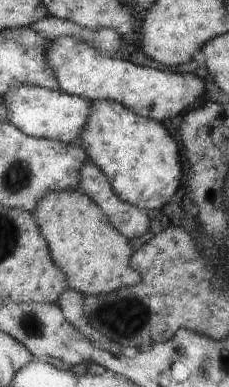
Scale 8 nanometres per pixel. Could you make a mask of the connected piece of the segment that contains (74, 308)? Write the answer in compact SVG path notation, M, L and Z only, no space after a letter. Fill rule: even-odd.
M66 288L55 301L55 304L61 309L64 320L69 324L75 326L81 334L84 334L91 342L99 341L102 337L95 329L95 327L89 324L84 317L82 311L82 297L83 294L79 294L70 288Z

